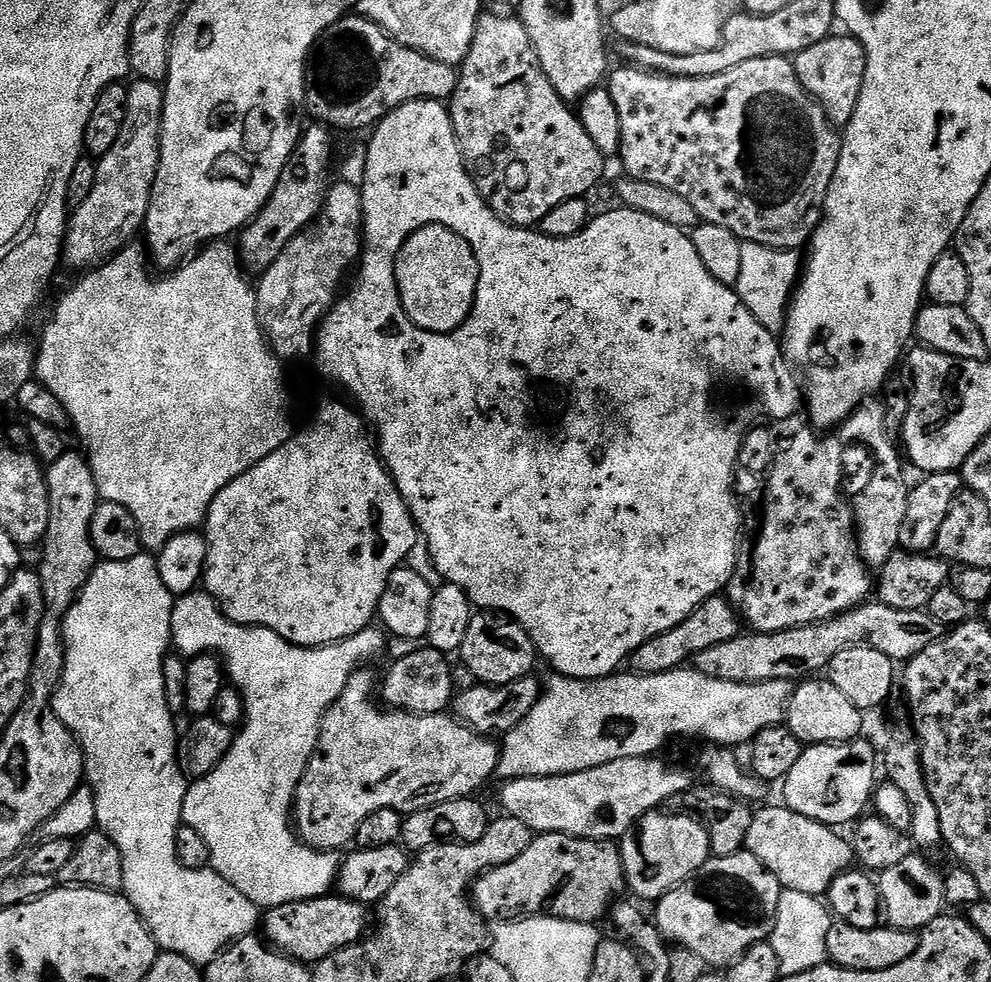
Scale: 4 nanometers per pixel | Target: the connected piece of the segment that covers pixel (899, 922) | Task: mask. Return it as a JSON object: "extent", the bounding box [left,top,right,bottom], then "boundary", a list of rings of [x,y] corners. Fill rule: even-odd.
{"extent":[879,855,948,933],"boundary":[[[927,855],[907,856],[902,858],[902,862],[879,873],[880,901],[884,903],[887,923],[893,928],[919,933],[930,922],[934,922],[934,918],[945,915],[948,899],[944,889],[944,876],[924,856]]]}

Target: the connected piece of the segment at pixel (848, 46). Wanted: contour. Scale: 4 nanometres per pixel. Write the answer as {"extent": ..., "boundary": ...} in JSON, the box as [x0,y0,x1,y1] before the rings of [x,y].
{"extent":[794,34,866,130],"boundary":[[[833,34],[818,46],[802,50],[794,58],[798,82],[808,91],[809,96],[820,104],[833,128],[842,130],[854,118],[858,98],[862,94],[862,82],[866,78],[866,54],[855,36]]]}

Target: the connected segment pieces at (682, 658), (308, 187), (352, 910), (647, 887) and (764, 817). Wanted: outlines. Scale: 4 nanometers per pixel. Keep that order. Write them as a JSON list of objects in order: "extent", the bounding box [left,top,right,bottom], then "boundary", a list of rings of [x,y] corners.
[{"extent":[630,595,742,676],"boundary":[[[727,595],[712,596],[694,614],[690,614],[678,626],[650,638],[650,642],[642,642],[638,650],[630,657],[631,671],[645,676],[646,674],[666,674],[666,670],[685,667],[695,661],[702,650],[710,650],[710,646],[719,646],[722,642],[730,642],[730,638],[741,635],[742,621],[732,608]]]},{"extent":[239,122,336,273],"boundary":[[[319,122],[309,125],[309,128],[303,129],[300,139],[296,141],[296,149],[290,154],[288,167],[282,170],[274,186],[272,197],[239,233],[240,263],[249,273],[264,273],[278,259],[278,254],[282,254],[282,250],[290,246],[294,237],[309,227],[324,209],[324,200],[334,183],[332,159],[336,156],[336,148],[332,145],[333,133],[325,125]]]},{"extent":[262,894,370,966],"boundary":[[[329,894],[267,909],[262,916],[262,932],[264,928],[267,943],[277,952],[299,960],[301,964],[315,966],[330,954],[357,944],[365,935],[368,916],[370,924],[370,912],[365,905],[346,900],[339,894]]]},{"extent":[619,810,712,900],"boundary":[[[667,810],[647,812],[619,841],[624,880],[630,892],[644,900],[661,900],[670,890],[691,880],[712,856],[710,834],[695,815],[674,816]]]},{"extent":[744,808,854,897],"boundary":[[[764,808],[753,811],[744,848],[758,857],[762,866],[774,874],[781,889],[801,891],[823,897],[831,884],[854,864],[851,843],[839,836],[835,827],[798,814],[793,808]]]}]

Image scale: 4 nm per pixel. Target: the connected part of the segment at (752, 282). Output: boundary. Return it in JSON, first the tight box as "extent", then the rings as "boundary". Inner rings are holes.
{"extent":[734,240,802,334],"boundary":[[[745,240],[742,243],[742,271],[738,273],[738,282],[734,287],[746,310],[750,310],[750,314],[754,314],[754,318],[758,318],[766,330],[780,334],[783,333],[792,293],[797,289],[801,275],[802,256],[799,251],[771,248]]]}

